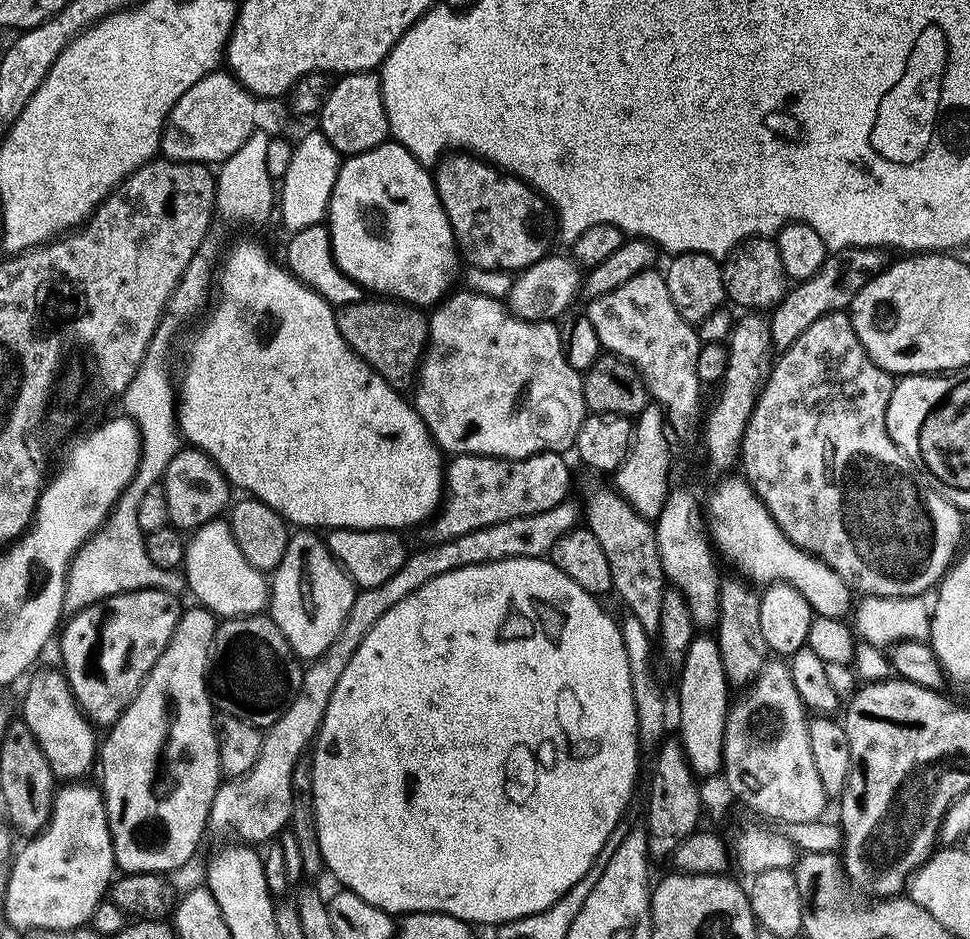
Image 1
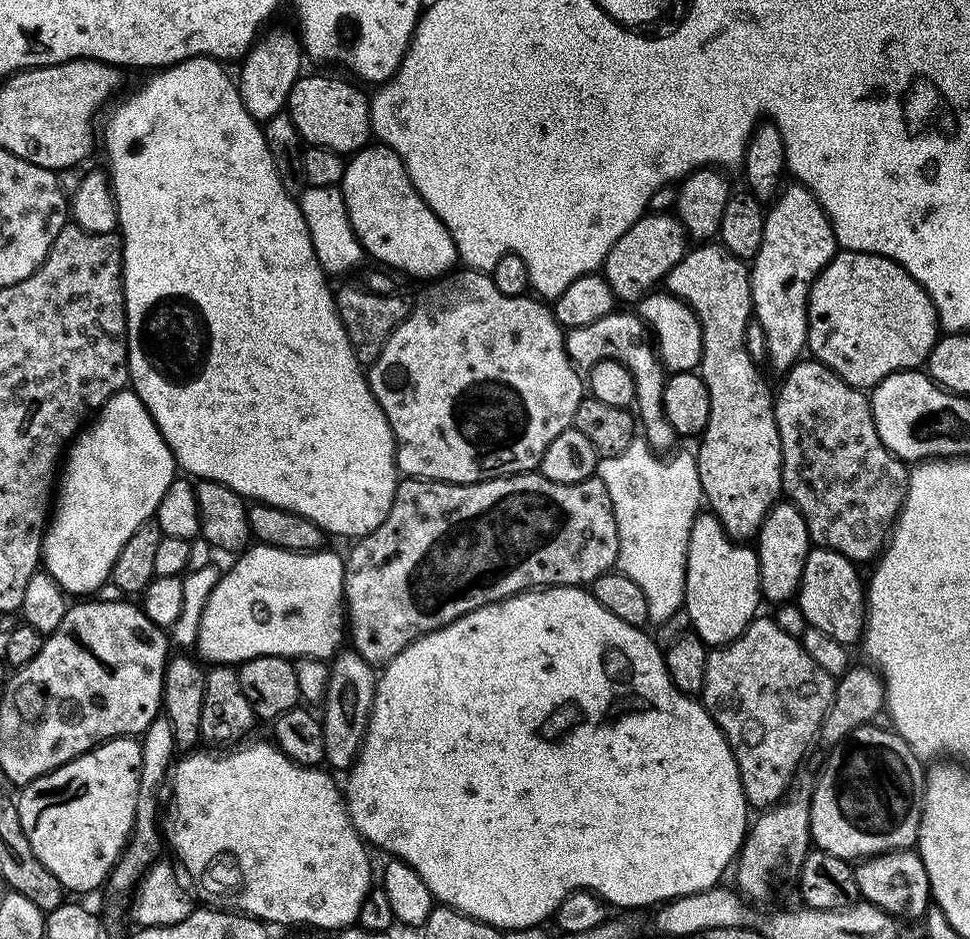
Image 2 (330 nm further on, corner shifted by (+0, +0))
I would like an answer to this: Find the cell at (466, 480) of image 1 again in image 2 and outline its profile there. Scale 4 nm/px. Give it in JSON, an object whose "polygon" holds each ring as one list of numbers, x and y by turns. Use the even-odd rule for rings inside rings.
{"polygon":[[539,471,521,472,519,476,499,476,497,480,479,480,477,484,449,484,446,480,421,480,404,478,396,485,386,518,373,532,359,537,344,560,344,603,346,624,350,629,350,644,360,656,373,666,383,666,391,662,406,646,410,646,420,636,436,632,450,622,470,614,487,604,505,600,533,588,555,588,557,586,591,586,604,572,616,568,618,558,618,526,614,518,614,506,610,494,599,478,563,484,550,482]]}

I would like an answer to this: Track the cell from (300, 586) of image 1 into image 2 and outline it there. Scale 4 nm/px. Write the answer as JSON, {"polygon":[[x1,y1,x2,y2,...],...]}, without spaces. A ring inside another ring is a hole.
{"polygon":[[341,650,331,661,326,694,322,701,324,760,329,769,348,770,356,763,356,755,359,754,360,746,364,742,364,732,368,729,368,716,372,712,372,699,376,693,377,679,377,669,367,664,355,650]]}

